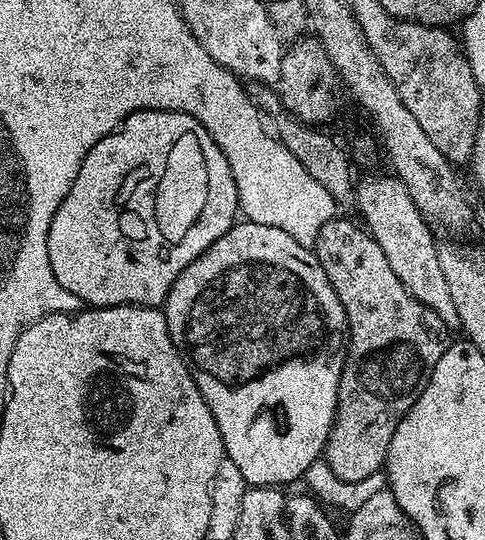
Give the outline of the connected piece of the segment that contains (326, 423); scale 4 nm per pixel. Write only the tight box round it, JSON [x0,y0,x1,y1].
[164,221,348,488]

